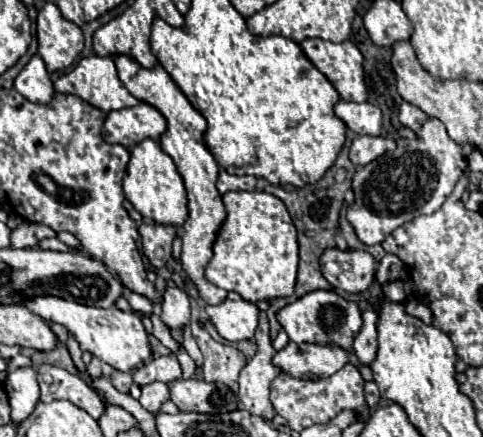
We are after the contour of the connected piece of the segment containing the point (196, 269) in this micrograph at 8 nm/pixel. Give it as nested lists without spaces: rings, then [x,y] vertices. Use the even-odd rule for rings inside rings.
[[[116,55],[114,63],[116,63],[118,77],[124,83],[124,87],[136,99],[156,107],[168,123],[166,133],[160,137],[160,145],[172,157],[172,161],[176,163],[176,169],[182,175],[186,191],[188,191],[188,221],[178,229],[178,235],[182,239],[180,263],[182,263],[182,269],[186,271],[186,275],[196,285],[196,289],[200,293],[200,299],[206,305],[220,305],[228,297],[228,293],[224,289],[208,283],[206,277],[204,277],[204,269],[212,259],[212,247],[214,247],[216,235],[226,221],[226,207],[222,203],[222,195],[216,189],[220,167],[218,167],[212,151],[204,143],[206,119],[190,105],[186,95],[180,91],[180,87],[172,81],[172,77],[164,71],[162,65],[156,65],[154,69],[142,69],[128,55]]]

